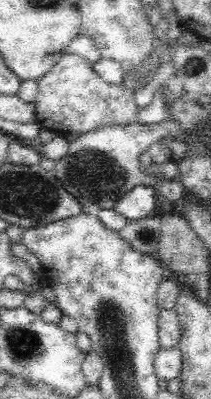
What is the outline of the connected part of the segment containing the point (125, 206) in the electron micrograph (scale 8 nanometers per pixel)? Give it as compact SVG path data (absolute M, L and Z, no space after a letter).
M140 184L134 190L130 190L116 206L114 210L118 210L120 214L124 214L128 220L142 220L146 216L150 216L150 212L154 212L158 200L156 200L156 192L154 186L148 184Z

